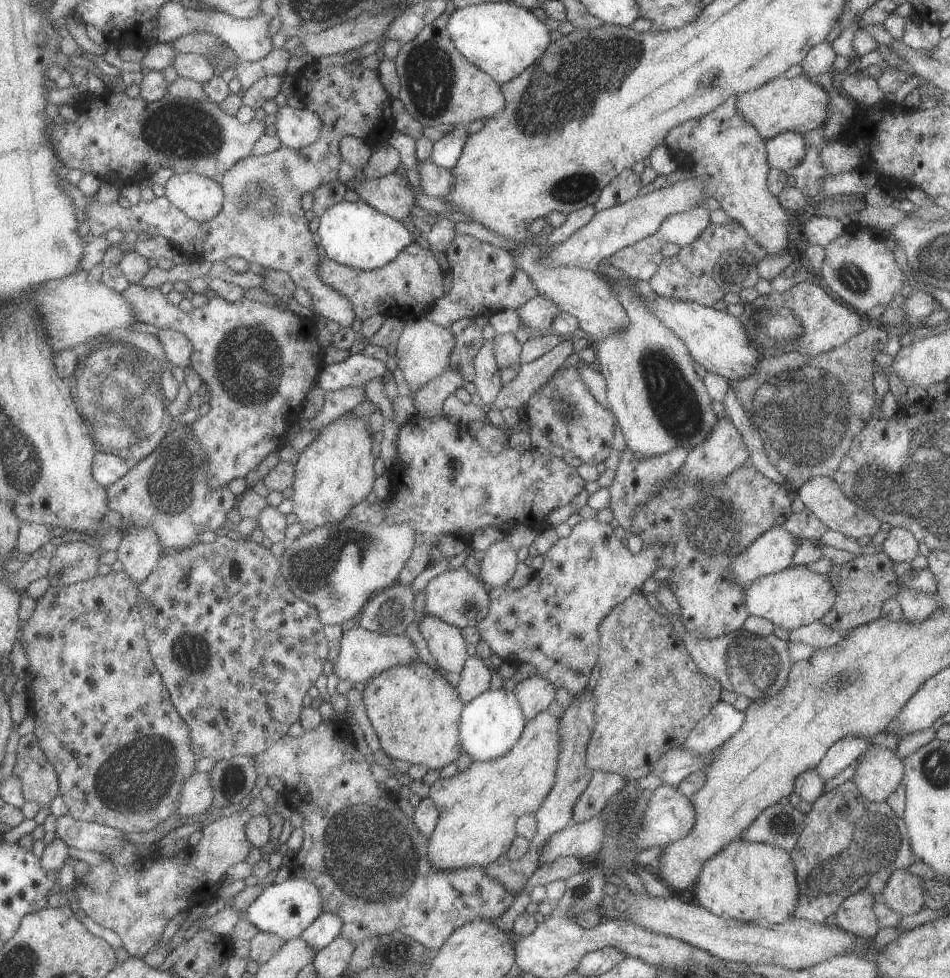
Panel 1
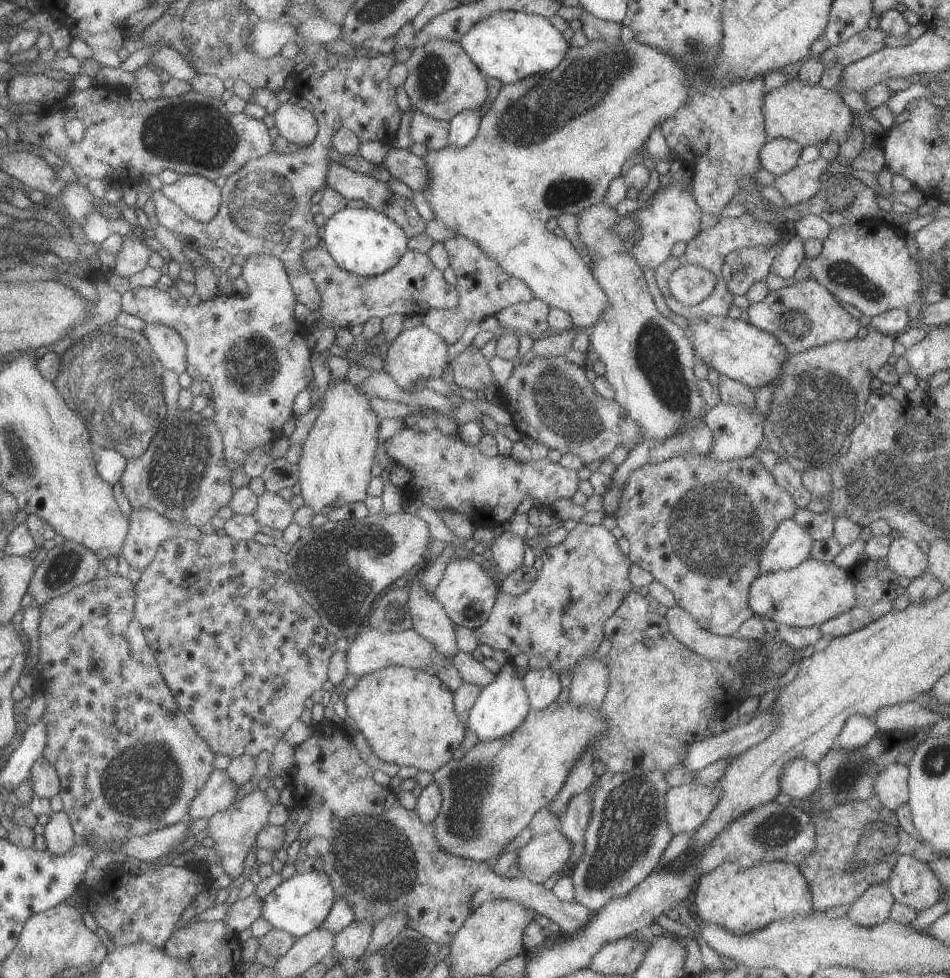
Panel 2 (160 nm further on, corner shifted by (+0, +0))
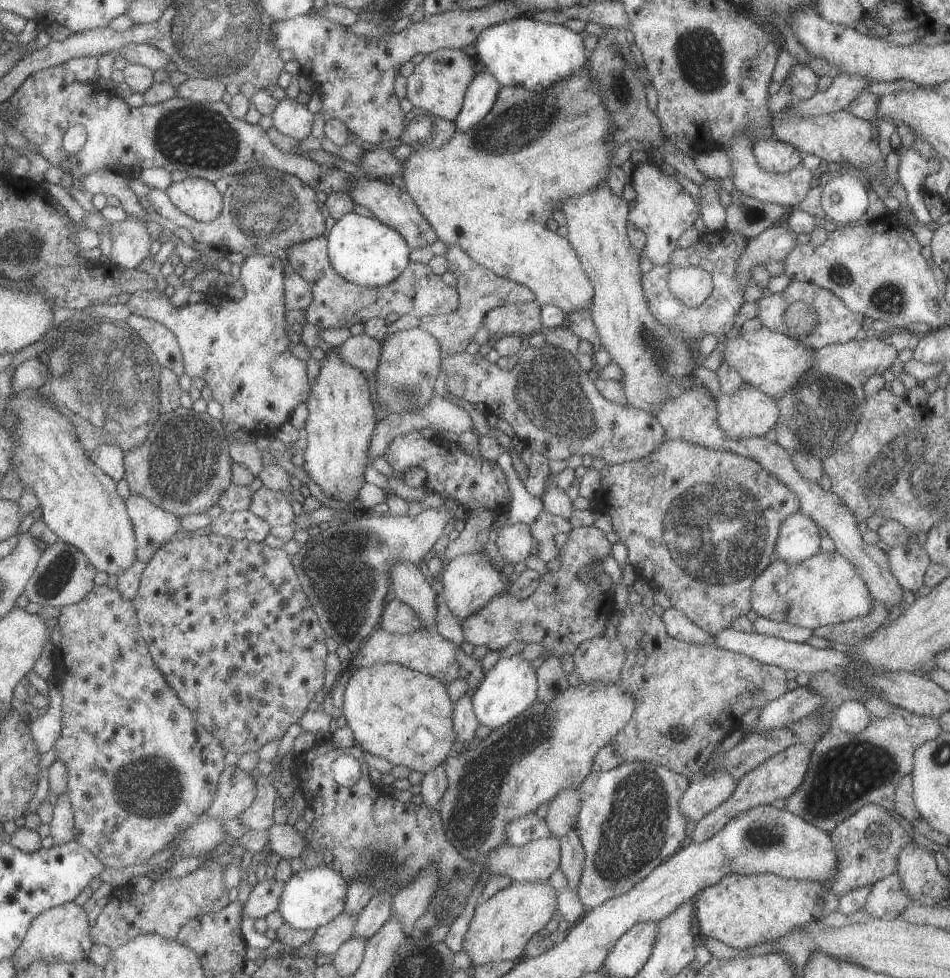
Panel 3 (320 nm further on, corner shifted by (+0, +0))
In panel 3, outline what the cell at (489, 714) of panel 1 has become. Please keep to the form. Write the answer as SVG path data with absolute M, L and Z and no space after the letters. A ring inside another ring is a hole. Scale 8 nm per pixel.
M522 654L498 659L498 662L486 672L480 686L470 694L477 719L490 730L506 724L535 702L538 687L537 669L532 667L532 663Z

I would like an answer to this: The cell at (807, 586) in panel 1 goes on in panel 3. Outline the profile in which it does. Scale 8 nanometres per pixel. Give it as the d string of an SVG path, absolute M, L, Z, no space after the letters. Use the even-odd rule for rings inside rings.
M834 550L832 552L820 551L818 554L812 555L810 558L803 560L800 563L796 564L788 564L784 559L774 559L772 564L769 565L761 574L757 577L757 579L753 582L753 586L751 587L753 592L751 598L751 608L755 610L755 612L760 617L770 618L774 621L778 621L779 623L788 621L790 624L804 627L813 631L815 628L828 626L828 625L837 625L840 623L845 623L855 618L866 616L871 609L873 608L873 596L869 591L869 588L866 586L864 579L856 572L856 567L847 559L844 558L838 551Z

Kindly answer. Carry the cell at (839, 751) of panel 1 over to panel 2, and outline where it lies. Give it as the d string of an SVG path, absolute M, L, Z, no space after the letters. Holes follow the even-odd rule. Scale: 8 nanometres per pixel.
M853 714L848 716L843 729L837 736L835 748L851 751L867 745L879 731L876 721L866 715Z

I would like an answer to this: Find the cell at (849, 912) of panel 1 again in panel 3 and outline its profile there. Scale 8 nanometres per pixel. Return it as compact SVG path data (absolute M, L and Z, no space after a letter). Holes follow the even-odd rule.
M897 872L877 880L865 901L864 909L874 919L894 920L914 904Z

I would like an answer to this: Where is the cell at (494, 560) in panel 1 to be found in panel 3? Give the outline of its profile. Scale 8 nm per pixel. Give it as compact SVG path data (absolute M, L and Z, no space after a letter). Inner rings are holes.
M524 523L500 527L495 543L499 553L513 565L526 560L535 544L531 527Z

